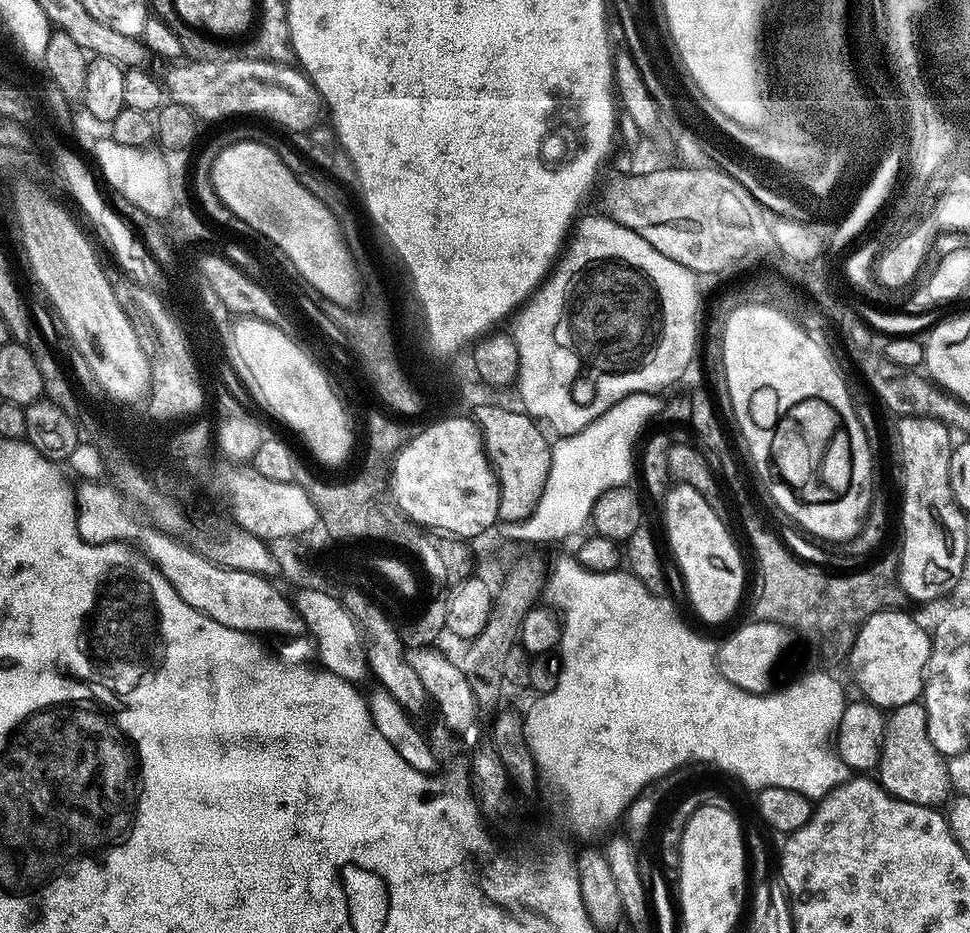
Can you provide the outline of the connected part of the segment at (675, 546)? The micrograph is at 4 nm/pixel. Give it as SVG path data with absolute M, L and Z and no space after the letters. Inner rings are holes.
M673 483L669 487L668 493L662 498L662 504L664 504L664 532L668 535L668 544L672 547L672 556L676 559L676 564L680 567L680 576L684 579L684 588L688 591L688 600L692 603L692 608L705 620L708 624L720 624L723 620L728 620L736 612L736 607L741 604L746 596L746 588L744 592L744 563L746 563L745 557L741 555L741 545L735 540L732 541L732 536L728 533L728 528L724 525L724 516L721 513L715 512L710 506L710 502L706 502L706 498L702 498L702 494L698 494L698 490L693 490L690 486L685 484Z

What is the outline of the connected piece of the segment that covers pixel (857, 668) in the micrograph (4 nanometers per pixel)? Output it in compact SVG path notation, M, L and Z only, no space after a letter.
M904 610L879 612L858 630L856 641L848 654L852 676L860 687L859 695L881 710L915 704L924 691L924 671L930 658L932 638L929 629L911 620Z

